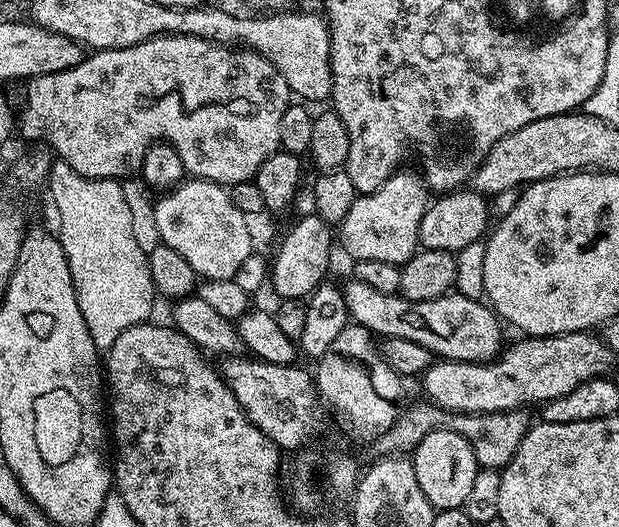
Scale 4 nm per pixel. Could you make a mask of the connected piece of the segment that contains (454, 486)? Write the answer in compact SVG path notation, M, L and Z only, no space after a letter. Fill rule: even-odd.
M449 429L430 431L416 444L410 460L414 475L418 475L418 487L422 487L422 495L426 495L433 510L463 509L466 499L470 499L478 472L474 447L470 447L465 437Z

